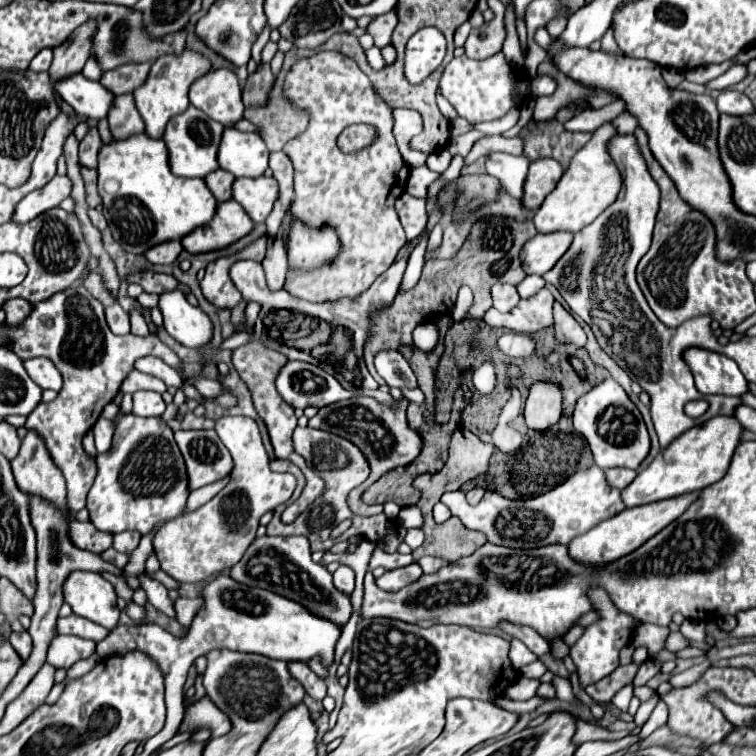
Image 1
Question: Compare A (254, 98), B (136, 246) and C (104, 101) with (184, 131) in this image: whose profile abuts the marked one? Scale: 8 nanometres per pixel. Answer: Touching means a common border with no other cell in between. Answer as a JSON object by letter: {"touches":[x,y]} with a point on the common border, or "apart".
{"A":"apart","B":{"touches":[170,165]},"C":"apart"}

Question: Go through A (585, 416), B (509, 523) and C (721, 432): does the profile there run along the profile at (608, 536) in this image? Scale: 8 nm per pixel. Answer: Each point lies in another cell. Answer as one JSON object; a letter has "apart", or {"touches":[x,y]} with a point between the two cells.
{"A":"apart","B":{"touches":[596,525]},"C":{"touches":[663,499]}}

